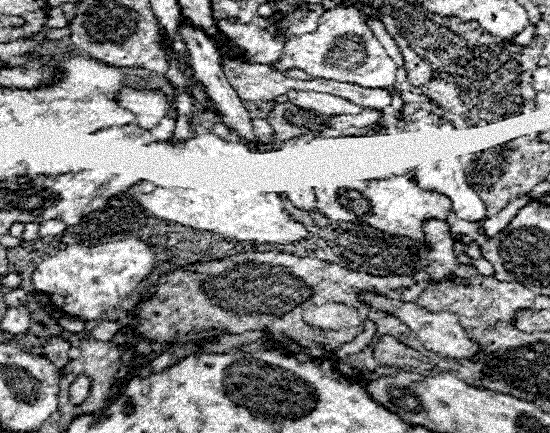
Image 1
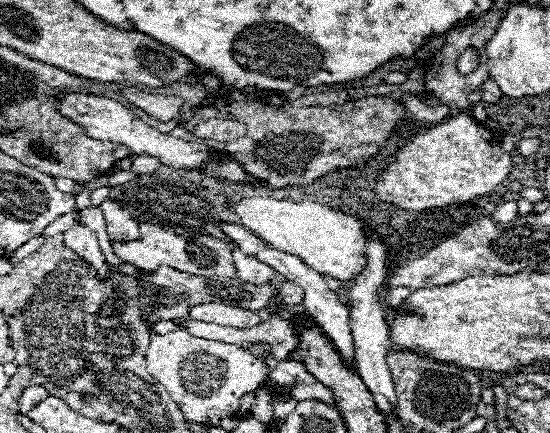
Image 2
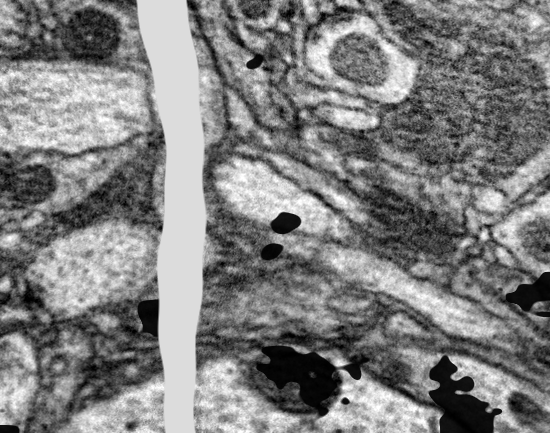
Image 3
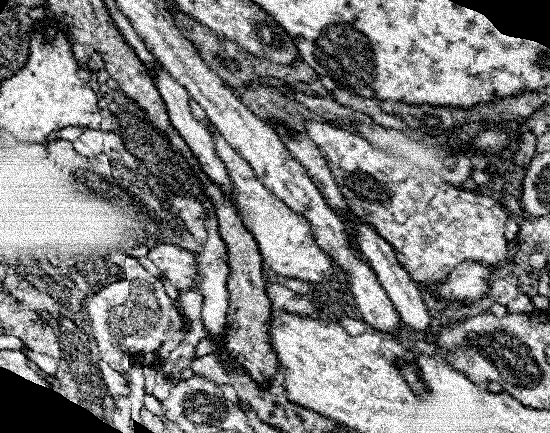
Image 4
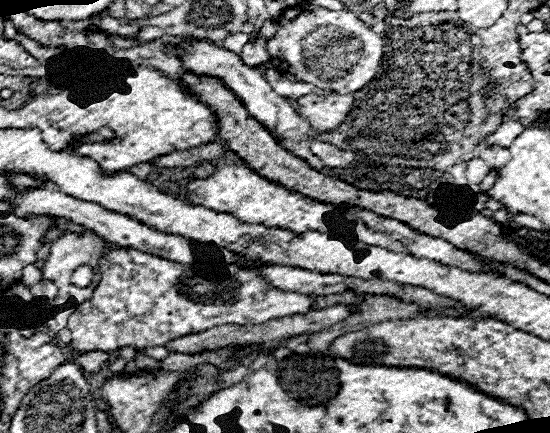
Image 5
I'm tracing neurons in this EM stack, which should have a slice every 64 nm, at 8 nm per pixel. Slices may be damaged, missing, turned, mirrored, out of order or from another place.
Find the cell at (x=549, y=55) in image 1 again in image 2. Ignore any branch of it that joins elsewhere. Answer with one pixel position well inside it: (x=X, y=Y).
(x=0, y=379)

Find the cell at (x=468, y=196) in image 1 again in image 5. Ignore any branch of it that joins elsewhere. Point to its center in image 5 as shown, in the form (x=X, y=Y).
(x=476, y=172)

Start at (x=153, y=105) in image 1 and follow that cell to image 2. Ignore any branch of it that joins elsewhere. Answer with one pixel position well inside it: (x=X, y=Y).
(x=393, y=299)

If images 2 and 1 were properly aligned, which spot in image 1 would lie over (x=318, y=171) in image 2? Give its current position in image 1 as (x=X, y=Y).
(x=232, y=268)

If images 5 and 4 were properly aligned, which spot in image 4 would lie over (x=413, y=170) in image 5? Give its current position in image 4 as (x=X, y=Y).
(x=136, y=159)

